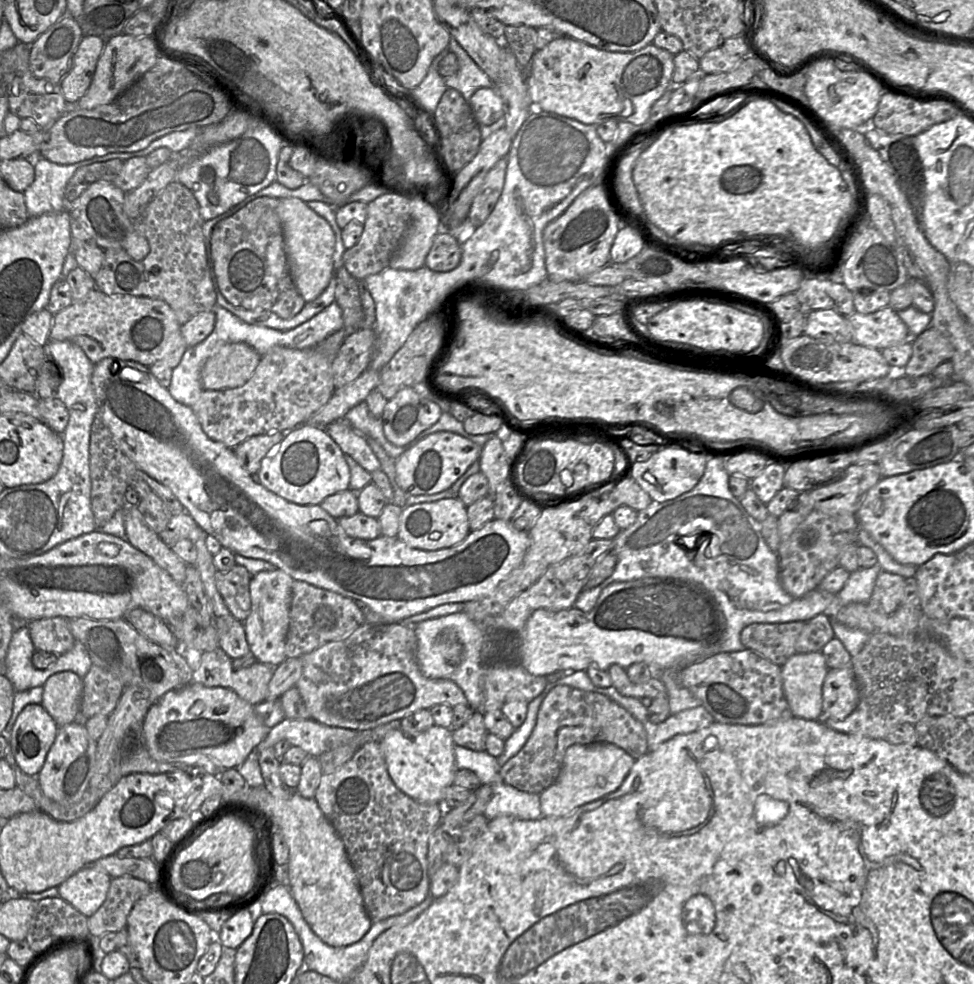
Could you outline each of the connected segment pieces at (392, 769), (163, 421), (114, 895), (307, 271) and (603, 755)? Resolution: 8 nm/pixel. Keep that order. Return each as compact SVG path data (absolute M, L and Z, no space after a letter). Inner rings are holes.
M433 725L417 734L407 734L397 728L388 732L379 744L389 776L400 791L419 803L441 805L443 792L453 785L458 770L451 728Z
M105 358L94 364L92 385L98 414L110 430L119 449L143 472L169 488L197 525L216 538L222 547L246 558L269 562L292 577L316 587L362 601L382 619L382 624L401 621L434 607L480 600L494 592L523 561L530 547L528 531L516 529L510 521L493 519L478 530L470 531L459 544L436 551L412 548L397 539L380 535L373 540L348 536L336 519L320 505L289 502L253 480L239 463L233 449L212 441L202 430L193 410L175 401L151 374L149 367L129 360ZM131 367L145 375L141 382L122 378L121 371Z
M132 876L112 878L105 901L87 919L89 934L99 938L108 932L117 933L124 929L134 904L146 896L151 887Z
M280 198L277 214L283 228L284 246L293 283L304 301L311 302L326 289L335 275L335 234L329 223L301 199Z
M614 744L571 745L565 752L556 781L539 795L542 815L546 817L564 816L586 803L614 792L622 784L634 762L633 757Z

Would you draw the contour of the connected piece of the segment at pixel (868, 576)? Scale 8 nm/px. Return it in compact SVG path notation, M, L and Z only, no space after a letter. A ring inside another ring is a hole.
M877 564L870 568L859 568L850 573L842 590L837 594L840 605L850 603L868 603L881 567Z

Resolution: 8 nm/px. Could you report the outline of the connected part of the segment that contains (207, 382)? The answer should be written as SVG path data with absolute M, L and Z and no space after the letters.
M245 343L223 345L205 362L201 371L203 390L217 391L244 385L260 362L261 356Z

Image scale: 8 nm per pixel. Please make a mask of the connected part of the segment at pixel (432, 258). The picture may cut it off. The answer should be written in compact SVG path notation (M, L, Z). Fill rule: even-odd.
M441 229L425 259L425 266L437 272L447 272L458 266L461 260L461 242L457 235L448 229Z

